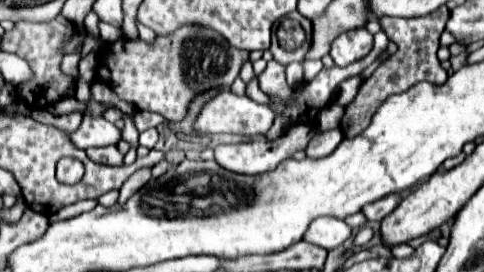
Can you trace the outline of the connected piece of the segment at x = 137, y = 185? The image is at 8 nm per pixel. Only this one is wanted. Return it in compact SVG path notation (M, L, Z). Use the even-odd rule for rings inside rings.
M140 169L134 175L130 175L124 185L120 187L120 197L118 197L118 205L126 203L126 199L130 199L130 195L134 195L136 191L140 191L150 179L150 169Z

